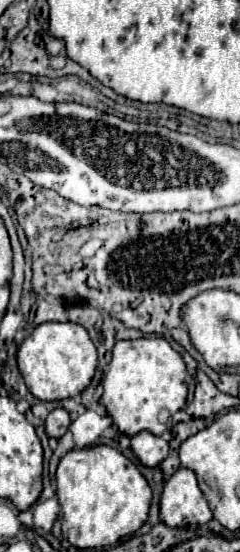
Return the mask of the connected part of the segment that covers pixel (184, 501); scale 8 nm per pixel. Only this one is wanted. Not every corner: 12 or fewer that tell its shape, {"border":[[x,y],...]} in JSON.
{"border":[[179,467],[161,493],[169,527],[211,519],[197,477]]}

